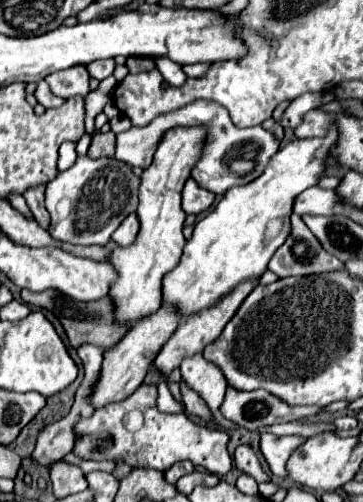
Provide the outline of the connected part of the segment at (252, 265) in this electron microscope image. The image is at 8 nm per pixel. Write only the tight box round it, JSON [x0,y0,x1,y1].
[163,123,337,317]

